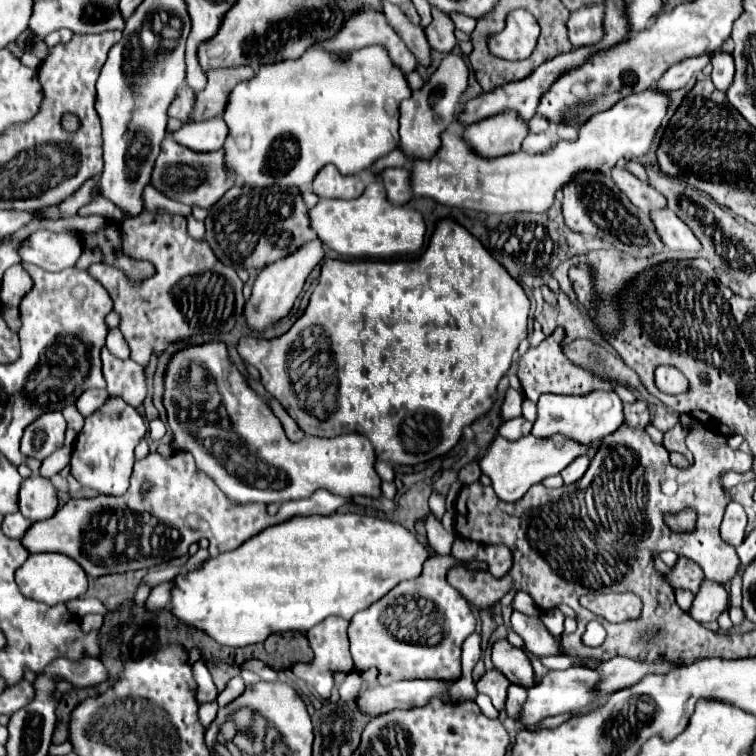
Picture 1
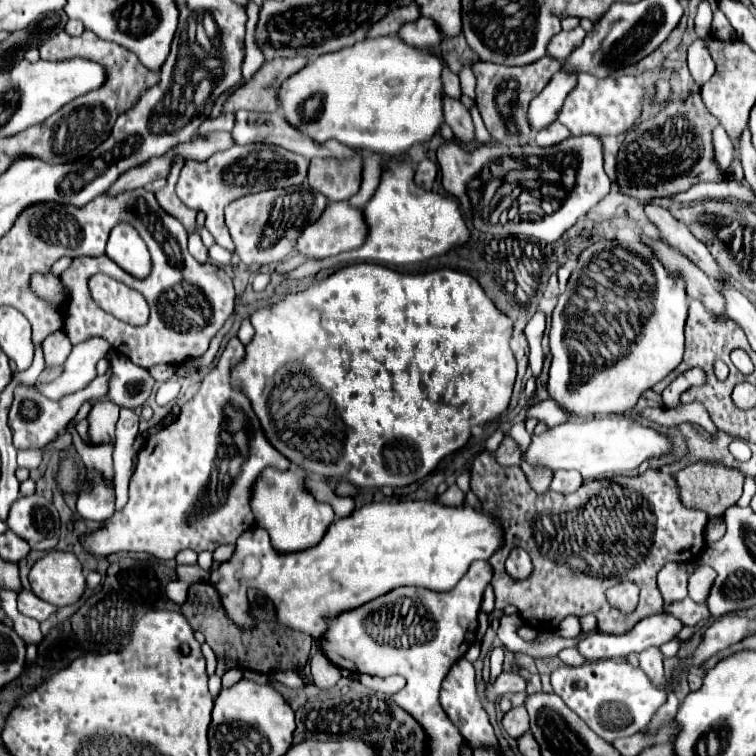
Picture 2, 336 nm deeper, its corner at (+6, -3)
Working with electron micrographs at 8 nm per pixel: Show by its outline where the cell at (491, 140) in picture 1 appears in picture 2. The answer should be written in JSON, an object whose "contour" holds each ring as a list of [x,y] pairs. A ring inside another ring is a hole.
{"contour":[[[563,69],[551,77],[547,87],[529,105],[529,119],[535,131],[545,129],[553,121],[557,121],[559,109],[563,107],[565,97],[573,91],[575,83],[577,83],[577,73],[567,73]]]}

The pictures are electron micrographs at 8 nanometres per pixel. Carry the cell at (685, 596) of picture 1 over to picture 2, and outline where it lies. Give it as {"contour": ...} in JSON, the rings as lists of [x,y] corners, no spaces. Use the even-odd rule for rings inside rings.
{"contour":[[[667,563],[659,575],[657,575],[657,583],[659,583],[659,591],[665,599],[665,603],[675,603],[675,601],[683,601],[687,597],[687,569],[683,563]]]}

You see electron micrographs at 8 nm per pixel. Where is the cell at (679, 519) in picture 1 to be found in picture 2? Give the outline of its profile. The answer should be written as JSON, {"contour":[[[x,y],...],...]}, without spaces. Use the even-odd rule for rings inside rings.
{"contour":[[[695,463],[685,467],[677,473],[677,483],[681,489],[681,501],[687,507],[695,507],[705,511],[709,517],[725,513],[727,507],[735,505],[737,499],[743,493],[745,473],[739,469],[729,469],[725,465],[707,465],[707,463]]]}

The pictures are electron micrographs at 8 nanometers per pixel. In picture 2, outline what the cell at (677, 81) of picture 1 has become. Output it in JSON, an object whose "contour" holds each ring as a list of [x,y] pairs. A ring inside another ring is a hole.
{"contour":[[[579,73],[577,87],[567,95],[559,121],[571,131],[571,135],[597,135],[599,139],[607,135],[621,135],[633,127],[641,115],[643,87],[633,75],[615,75],[615,77],[593,77],[589,73]]]}

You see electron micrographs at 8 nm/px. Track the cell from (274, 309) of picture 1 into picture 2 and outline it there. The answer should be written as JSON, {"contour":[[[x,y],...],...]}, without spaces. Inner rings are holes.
{"contour":[[[339,201],[339,203],[329,203],[327,209],[323,211],[323,215],[315,223],[311,223],[311,227],[307,227],[307,231],[303,231],[303,235],[299,237],[297,249],[311,259],[323,259],[323,257],[339,255],[343,251],[361,247],[365,243],[367,235],[369,235],[369,225],[365,221],[363,209],[351,207],[347,201]]]}

